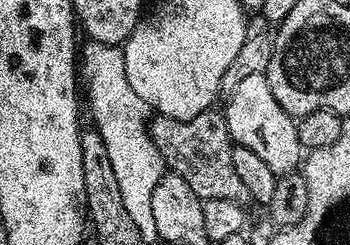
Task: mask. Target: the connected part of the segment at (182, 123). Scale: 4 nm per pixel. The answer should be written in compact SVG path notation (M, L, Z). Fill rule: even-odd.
M209 110L189 120L157 115L151 121L150 131L167 171L180 176L200 200L225 200L241 206L252 200L250 190L246 190L246 186L238 179L234 161L230 159L234 141L228 135L223 111Z

